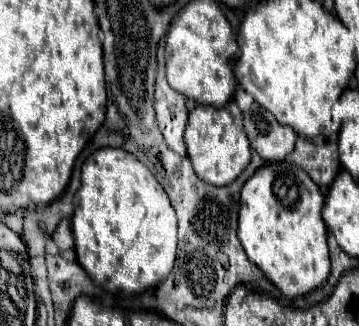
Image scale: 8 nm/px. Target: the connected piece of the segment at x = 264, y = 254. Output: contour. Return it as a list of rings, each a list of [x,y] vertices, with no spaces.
[[[286,160],[258,168],[242,188],[238,224],[242,248],[250,262],[290,300],[324,286],[330,276],[322,206],[320,188],[302,168]]]

